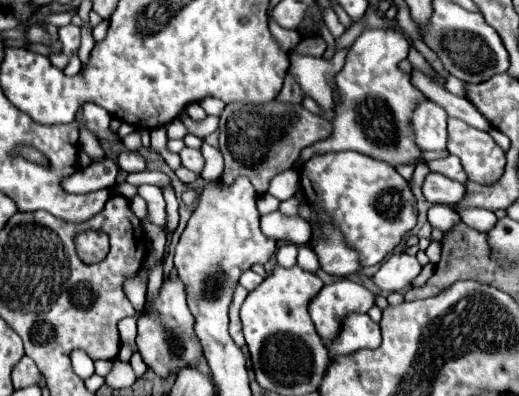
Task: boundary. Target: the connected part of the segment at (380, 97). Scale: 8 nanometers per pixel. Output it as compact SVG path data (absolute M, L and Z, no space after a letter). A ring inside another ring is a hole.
M366 28L366 30L362 30L362 34L356 38L356 42L348 50L344 68L336 74L340 104L334 108L336 110L336 118L332 122L334 132L328 140L324 140L320 144L312 144L312 148L304 148L302 156L300 156L302 160L308 160L316 152L354 150L354 152L360 152L360 154L368 154L372 158L384 160L392 166L398 166L398 164L410 164L422 154L412 144L412 130L408 128L408 120L412 120L412 108L420 100L424 100L424 96L422 96L422 92L412 88L410 74L398 70L398 62L408 56L408 50L410 50L408 38L396 28Z

